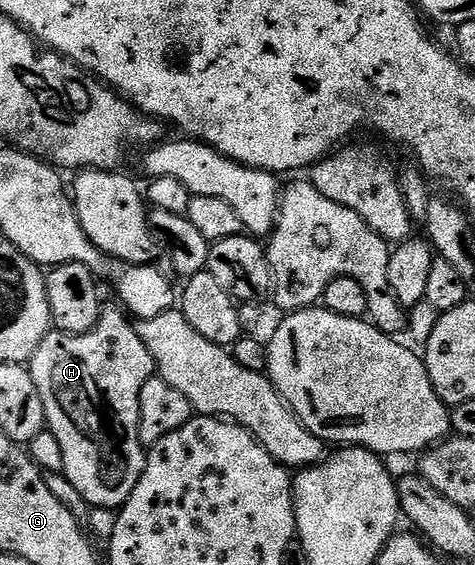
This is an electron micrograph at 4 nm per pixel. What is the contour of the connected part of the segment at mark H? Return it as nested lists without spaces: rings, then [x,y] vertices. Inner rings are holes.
[[[104,309],[98,324],[84,334],[52,332],[45,335],[29,360],[33,384],[37,384],[41,404],[45,404],[46,429],[57,436],[57,444],[61,444],[65,456],[61,472],[91,507],[100,506],[106,510],[115,510],[127,502],[143,475],[147,454],[139,439],[139,401],[145,380],[157,374],[153,356],[149,348],[145,348],[136,323],[119,310]]]

